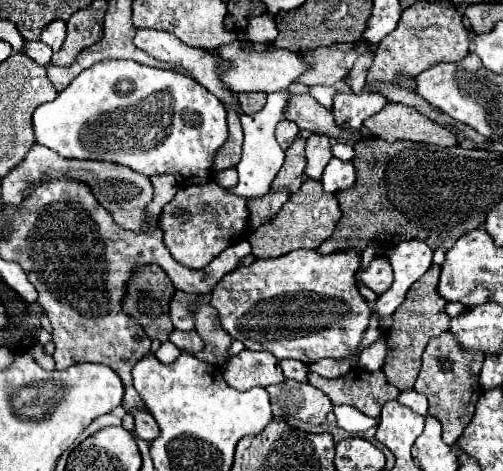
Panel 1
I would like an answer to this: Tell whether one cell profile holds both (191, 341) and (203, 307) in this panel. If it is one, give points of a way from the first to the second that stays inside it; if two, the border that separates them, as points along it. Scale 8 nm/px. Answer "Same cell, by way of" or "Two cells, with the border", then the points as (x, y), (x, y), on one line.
Two cells, with the border (195, 329), (197, 331), (197, 334), (199, 334), (199, 336), (201, 336), (201, 338), (203, 338), (204, 340), (204, 350), (196, 355)

